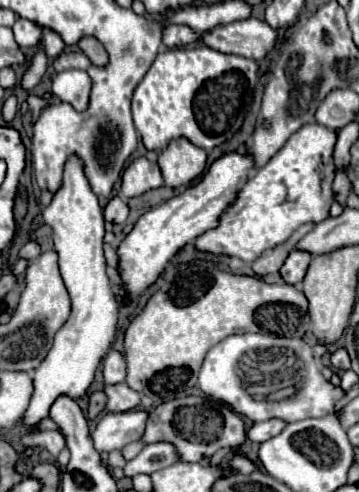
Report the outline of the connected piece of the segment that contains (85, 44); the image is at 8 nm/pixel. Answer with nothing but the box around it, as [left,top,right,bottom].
[77,37,107,65]

